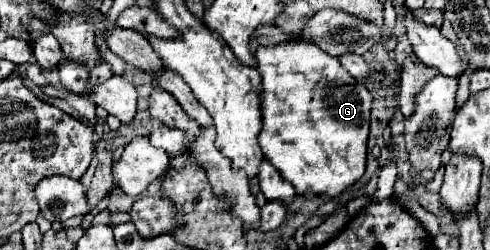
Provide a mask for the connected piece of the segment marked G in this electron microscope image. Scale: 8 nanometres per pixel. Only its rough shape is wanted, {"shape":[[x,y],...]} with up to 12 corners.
{"shape":[[308,39],[258,47],[264,157],[296,193],[364,175],[372,93]]}

